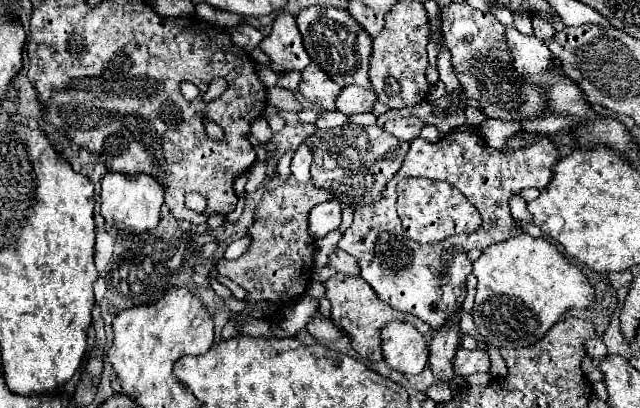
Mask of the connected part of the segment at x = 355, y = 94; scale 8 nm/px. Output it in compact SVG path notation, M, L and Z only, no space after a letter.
M346 86L340 96L336 98L336 110L352 116L360 112L370 112L376 104L376 92L374 90L362 90L360 86Z

